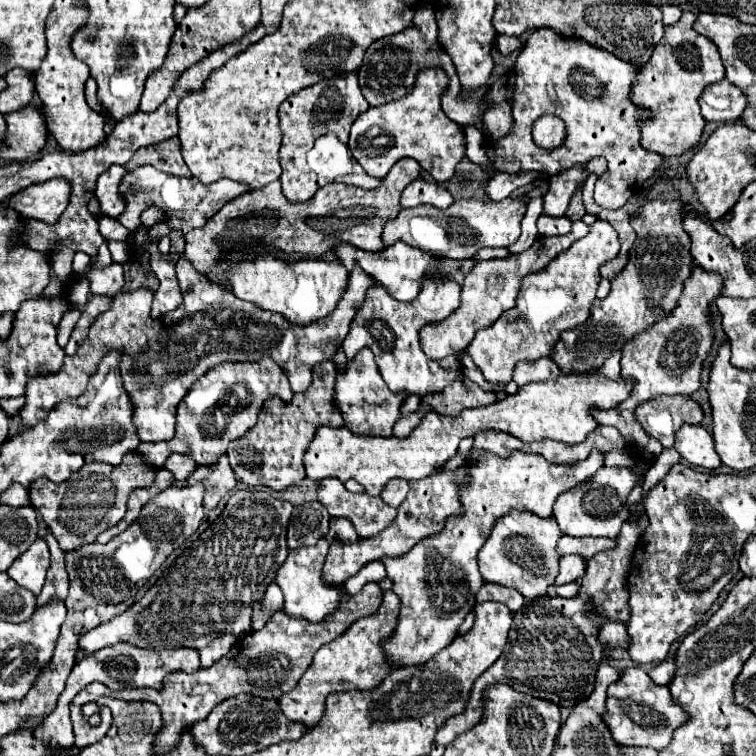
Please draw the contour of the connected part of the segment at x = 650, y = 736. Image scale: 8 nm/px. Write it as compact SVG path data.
M641 666L625 670L621 680L609 684L607 690L607 714L605 724L609 726L613 738L623 746L651 746L655 750L663 750L675 732L675 728L687 722L687 712L675 704L667 686L657 686L647 676Z

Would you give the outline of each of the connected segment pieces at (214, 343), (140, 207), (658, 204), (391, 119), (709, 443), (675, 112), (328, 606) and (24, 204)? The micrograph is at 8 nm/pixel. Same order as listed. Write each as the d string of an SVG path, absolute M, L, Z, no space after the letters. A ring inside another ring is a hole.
M181 256L179 262L177 262L177 278L179 278L179 284L181 284L183 306L169 312L169 314L165 314L165 318L161 318L161 320L151 320L151 316L149 316L151 302L153 302L153 292L151 290L147 292L147 288L139 288L139 290L133 290L133 292L115 294L111 308L107 312L103 312L93 322L87 340L81 344L81 348L77 350L75 356L65 358L61 372L29 380L27 390L25 390L27 404L19 412L21 422L25 426L33 426L35 422L45 420L47 414L51 412L51 408L55 408L55 404L59 404L59 400L81 396L81 392L87 388L89 378L97 372L101 356L111 352L111 350L121 350L123 352L123 356L121 356L121 376L123 376L127 394L135 402L135 414L133 416L135 416L135 426L139 430L141 442L171 440L171 436L175 436L175 408L179 406L179 402L183 400L183 396L187 394L191 384L195 380L199 380L205 372L215 368L217 364L253 362L253 360L259 360L263 356L271 356L285 370L289 382L291 382L291 390L293 392L305 392L305 388L309 388L309 384L311 384L313 366L323 362L323 360L333 358L335 350L343 344L343 340L347 336L349 324L351 324L351 320L355 316L355 310L363 304L365 292L373 286L371 278L365 276L365 272L361 272L361 268L355 266L355 270L349 274L347 292L341 298L341 302L337 304L337 308L329 316L325 316L323 320L317 320L315 324L297 326L297 324L287 322L283 316L279 316L275 312L267 312L263 308L257 308L251 302L235 298L235 294L231 290L227 290L227 288L211 282L207 276L195 272L195 268L191 266L191 262L187 262L185 256Z
M139 166L135 170L129 170L127 176L123 176L123 188L127 188L127 192L123 192L127 196L127 208L123 210L123 216L119 216L119 222L125 228L135 230L141 224L139 222L141 212L149 206L155 206L165 214L165 224L171 230L181 230L181 232L203 228L203 224L215 212L219 212L223 204L235 200L235 196L249 192L249 188L243 188L243 184L231 182L227 178L205 186L205 184L199 184L199 180L195 178L177 178L177 176L155 170L153 166Z
M645 200L637 212L631 216L631 226L637 232L637 240L629 252L629 264L625 270L611 282L611 292L605 300L595 300L591 308L591 318L581 324L579 328L563 332L559 338L559 344L555 344L555 352L551 354L551 360L559 366L563 374L571 372L591 372L599 368L615 350L621 350L627 340L631 340L635 334L651 328L657 320L663 320L671 308L677 306L677 300L683 292L683 282L691 274L691 240L687 232L681 226L683 212L679 200Z
M427 68L419 72L415 88L407 96L369 108L355 120L349 136L349 150L369 176L383 178L397 160L413 158L435 182L441 184L453 178L455 166L465 156L465 132L459 124L451 122L441 108L441 92L447 88L447 74L441 68Z
M683 424L675 432L675 450L693 466L715 470L721 466L721 460L713 448L713 438L703 426Z
M683 12L681 20L665 28L665 36L657 44L651 60L641 66L641 72L631 86L631 102L649 110L649 116L641 120L641 146L649 152L669 156L681 156L699 144L705 120L699 110L699 96L711 82L725 76L715 44L693 30L695 14Z
M333 518L331 528L327 532L327 536L323 536L323 540L319 540L315 546L303 546L297 550L291 550L285 564L277 570L277 584L283 590L285 596L285 612L291 616L301 616L309 622L321 622L325 616L329 616L331 612L335 612L335 608L339 608L341 598L347 596L347 590L343 586L329 586L323 582L323 564L325 564L325 556L329 552L329 546L333 540L339 542L357 542L359 534L355 532L353 524L347 518Z
M47 180L41 184L33 184L15 196L11 196L9 208L15 208L23 218L43 220L47 224L55 224L67 208L67 200L71 194L71 186L65 180Z

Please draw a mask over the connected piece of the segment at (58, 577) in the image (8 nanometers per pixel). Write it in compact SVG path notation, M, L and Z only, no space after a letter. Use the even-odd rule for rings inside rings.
M47 530L45 536L49 550L51 550L51 566L47 570L47 580L43 586L43 592L37 596L37 606L47 604L51 598L67 598L67 588L69 588L69 578L67 578L67 570L65 570L65 552L59 548L55 536Z

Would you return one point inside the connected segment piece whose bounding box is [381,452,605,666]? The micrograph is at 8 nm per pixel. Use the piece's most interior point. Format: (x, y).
(437, 581)

